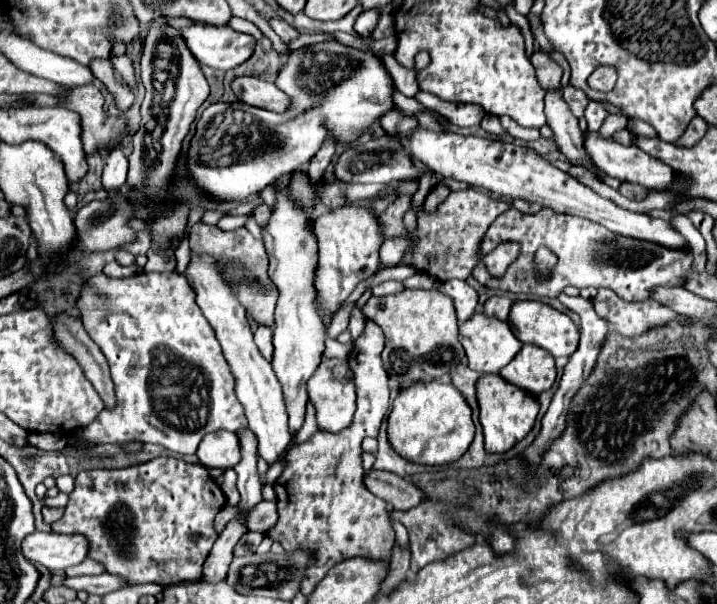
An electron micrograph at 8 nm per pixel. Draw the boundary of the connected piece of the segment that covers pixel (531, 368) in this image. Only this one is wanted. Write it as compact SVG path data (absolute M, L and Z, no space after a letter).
M523 346L515 360L511 360L499 374L531 396L539 396L549 390L557 378L553 356L537 346Z

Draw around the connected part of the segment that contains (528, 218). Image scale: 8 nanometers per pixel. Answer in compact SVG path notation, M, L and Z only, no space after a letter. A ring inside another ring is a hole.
M515 208L509 212L503 212L497 216L497 220L489 226L489 232L485 234L485 240L481 244L480 254L484 256L497 247L501 240L521 240L521 256L509 266L505 276L501 280L493 280L483 262L477 262L477 268L473 268L473 278L489 288L509 290L509 292L525 292L535 296L549 296L557 298L559 292L563 292L565 286L575 288L611 288L629 302L641 302L649 300L653 296L653 288L659 286L683 286L685 276L693 270L693 256L689 248L661 248L661 244L653 244L647 240L633 240L629 236L617 236L613 232L607 232L595 222L589 222L585 218L557 214L549 208L543 208L535 214L523 214ZM539 246L547 246L551 252L557 254L559 262L551 274L549 282L537 282L533 276L533 254Z

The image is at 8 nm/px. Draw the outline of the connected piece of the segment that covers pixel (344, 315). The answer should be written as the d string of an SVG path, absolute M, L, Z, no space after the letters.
M355 302L348 304L346 307L339 310L327 328L327 337L336 339L342 332L347 330L349 325L349 316L355 306Z

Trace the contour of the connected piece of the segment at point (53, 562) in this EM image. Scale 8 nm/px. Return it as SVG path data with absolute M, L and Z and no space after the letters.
M33 532L23 540L23 554L31 562L41 562L45 568L55 572L55 570L81 564L81 560L85 560L89 554L89 540L85 540L85 536L81 534L67 536L67 534L55 534L55 532Z

